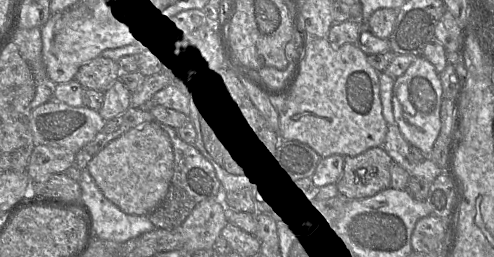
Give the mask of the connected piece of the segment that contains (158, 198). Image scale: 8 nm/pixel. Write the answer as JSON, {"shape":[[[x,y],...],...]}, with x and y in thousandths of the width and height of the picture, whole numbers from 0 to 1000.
{"shape":[[[316,475],[267,498],[225,549],[174,661],[209,759],[257,833],[300,840],[334,774],[350,681],[352,595],[340,521]]]}

